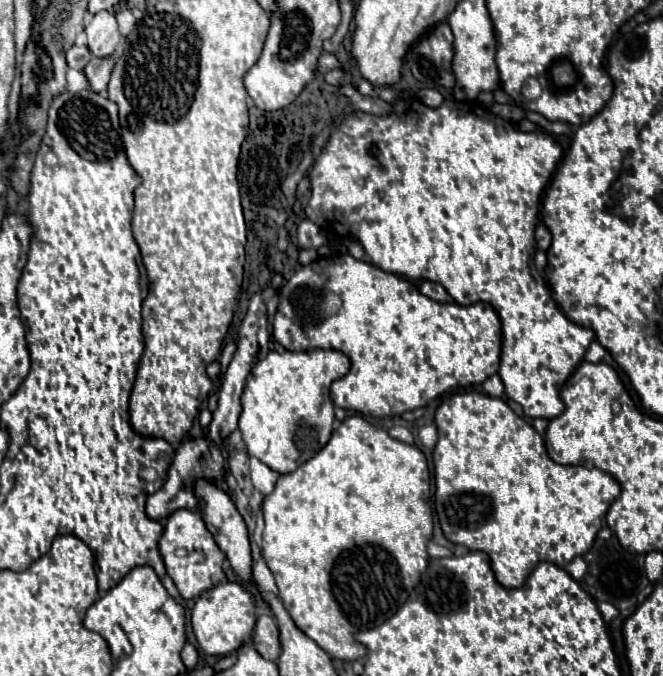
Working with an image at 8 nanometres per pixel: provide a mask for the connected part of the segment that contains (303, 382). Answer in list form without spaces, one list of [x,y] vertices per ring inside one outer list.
[[[313,349],[313,351],[299,351],[299,353],[293,353],[293,351],[286,350],[285,353],[278,353],[277,351],[270,351],[269,355],[264,359],[258,359],[254,361],[251,369],[251,373],[247,375],[247,381],[245,381],[245,389],[243,389],[243,395],[241,395],[241,415],[239,415],[239,431],[243,435],[243,441],[245,441],[245,447],[247,447],[247,453],[251,457],[257,457],[261,463],[265,463],[269,469],[277,471],[277,473],[291,473],[295,471],[301,463],[305,463],[307,459],[311,459],[317,451],[321,451],[321,447],[325,447],[325,443],[329,441],[331,437],[331,431],[333,431],[333,421],[335,421],[335,415],[333,415],[333,401],[331,401],[331,395],[329,395],[329,385],[343,377],[345,373],[349,371],[349,359],[345,353],[341,351],[325,351],[325,349]]]

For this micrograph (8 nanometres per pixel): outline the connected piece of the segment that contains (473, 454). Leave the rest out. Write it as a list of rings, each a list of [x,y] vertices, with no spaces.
[[[477,391],[453,393],[437,407],[435,425],[439,433],[433,449],[435,513],[443,535],[451,543],[487,553],[495,579],[503,587],[521,587],[541,561],[565,567],[571,559],[591,549],[609,505],[621,493],[619,483],[611,475],[551,461],[543,437],[499,397]]]

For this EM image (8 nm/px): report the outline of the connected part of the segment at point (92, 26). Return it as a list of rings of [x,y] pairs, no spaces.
[[[99,11],[85,27],[89,37],[89,49],[93,55],[113,55],[121,41],[121,33],[117,27],[115,13]]]

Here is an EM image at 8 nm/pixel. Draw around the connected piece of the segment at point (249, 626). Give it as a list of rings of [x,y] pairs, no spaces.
[[[231,581],[219,583],[217,587],[207,589],[199,595],[191,613],[191,623],[197,643],[207,655],[215,655],[215,657],[229,655],[251,637],[255,627],[255,605],[249,591],[245,591],[239,583],[231,583]]]

